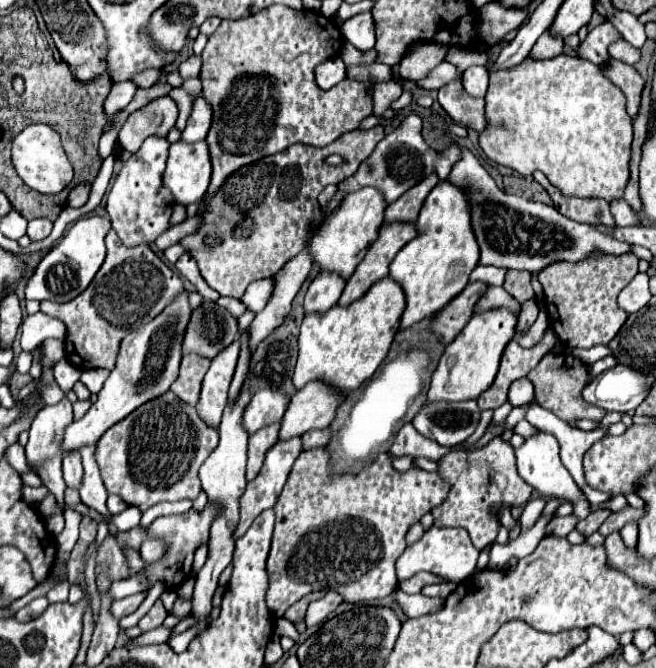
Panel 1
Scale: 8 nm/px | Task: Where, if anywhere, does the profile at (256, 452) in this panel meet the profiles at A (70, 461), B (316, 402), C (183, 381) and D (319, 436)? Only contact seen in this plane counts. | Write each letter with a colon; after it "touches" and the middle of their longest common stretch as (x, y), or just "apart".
A: apart
B: touches (278, 430)
C: apart
D: apart

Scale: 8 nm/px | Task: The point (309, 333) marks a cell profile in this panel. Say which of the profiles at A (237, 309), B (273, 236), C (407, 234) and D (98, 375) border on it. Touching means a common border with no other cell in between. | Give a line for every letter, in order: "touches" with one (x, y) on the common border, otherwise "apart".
A: apart
B: apart
C: touches (363, 294)
D: apart

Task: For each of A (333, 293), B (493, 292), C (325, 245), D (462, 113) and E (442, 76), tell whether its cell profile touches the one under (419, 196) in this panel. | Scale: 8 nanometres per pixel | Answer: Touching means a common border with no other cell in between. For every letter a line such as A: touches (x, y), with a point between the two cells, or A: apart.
A: apart
B: apart
C: touches (383, 213)
D: apart
E: apart

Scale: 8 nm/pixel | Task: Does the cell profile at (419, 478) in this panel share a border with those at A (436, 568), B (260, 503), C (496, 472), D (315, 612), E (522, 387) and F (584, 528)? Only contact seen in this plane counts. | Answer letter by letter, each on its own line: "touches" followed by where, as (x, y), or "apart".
A: touches (395, 564)
B: touches (286, 479)
C: touches (445, 481)
D: touches (338, 593)
E: apart
F: apart

